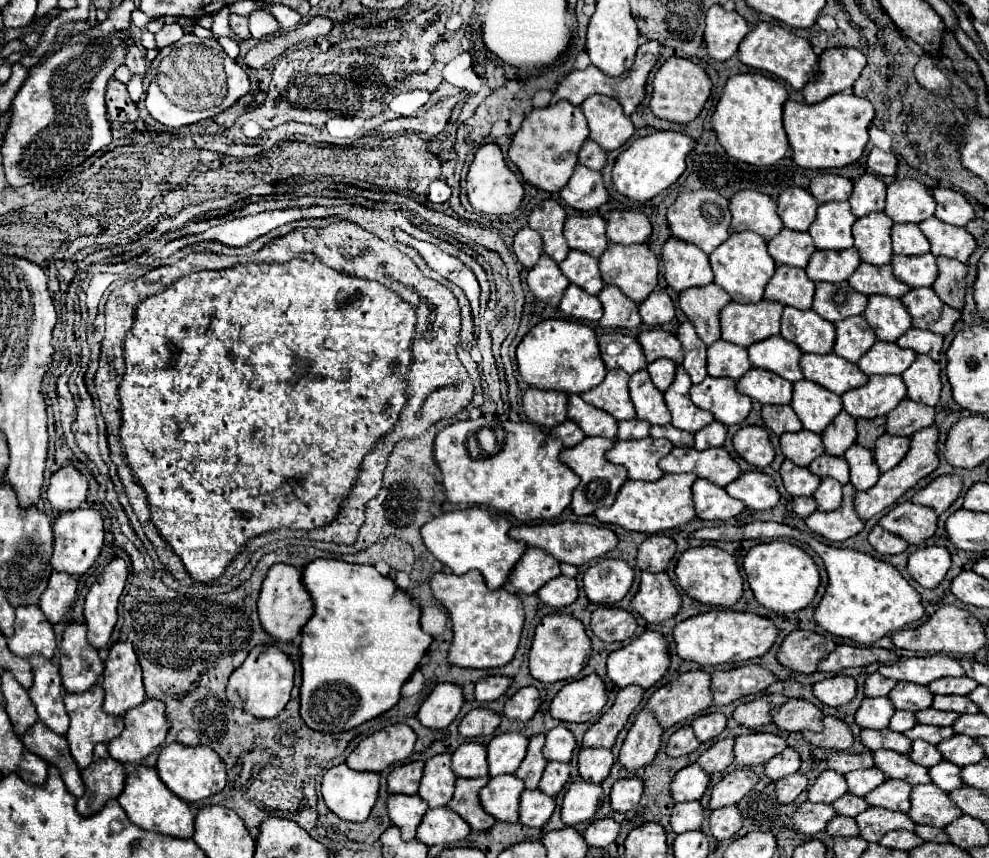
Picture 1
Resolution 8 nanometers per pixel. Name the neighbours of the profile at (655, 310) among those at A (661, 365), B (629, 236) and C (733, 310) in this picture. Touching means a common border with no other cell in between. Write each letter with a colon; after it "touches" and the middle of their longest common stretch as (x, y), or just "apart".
A: apart
B: apart
C: apart

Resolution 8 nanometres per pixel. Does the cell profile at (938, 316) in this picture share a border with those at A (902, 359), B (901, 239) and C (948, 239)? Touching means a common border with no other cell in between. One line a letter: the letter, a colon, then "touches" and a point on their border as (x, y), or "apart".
A: apart
B: apart
C: apart

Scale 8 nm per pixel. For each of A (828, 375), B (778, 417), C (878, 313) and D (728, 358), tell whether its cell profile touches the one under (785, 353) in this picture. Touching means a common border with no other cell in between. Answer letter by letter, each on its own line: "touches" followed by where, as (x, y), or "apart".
A: touches (800, 367)
B: apart
C: apart
D: touches (749, 358)

